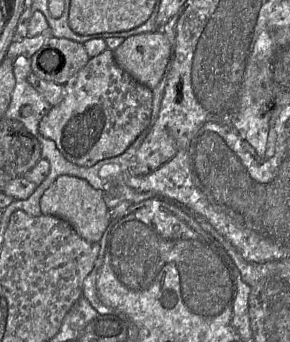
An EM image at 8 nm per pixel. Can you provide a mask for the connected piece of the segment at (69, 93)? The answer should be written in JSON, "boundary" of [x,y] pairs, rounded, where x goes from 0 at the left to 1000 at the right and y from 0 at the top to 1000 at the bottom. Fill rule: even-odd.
{"boundary":[[[372,140],[310,170],[217,254],[214,295],[176,313],[131,380],[262,482],[310,488],[417,453],[521,360],[524,266],[414,199]]]}

